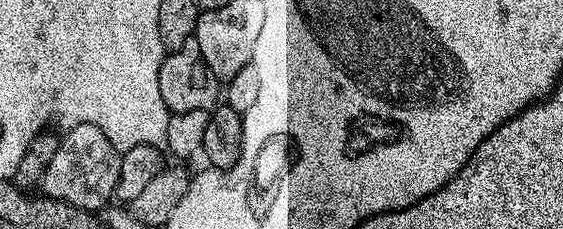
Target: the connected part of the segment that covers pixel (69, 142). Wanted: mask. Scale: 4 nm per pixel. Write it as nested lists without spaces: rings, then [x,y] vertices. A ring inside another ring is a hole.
[[[85,122],[71,127],[61,137],[58,152],[54,152],[54,160],[50,160],[50,168],[46,168],[42,183],[43,193],[83,210],[100,212],[108,201],[113,201],[120,175],[121,157],[121,151],[110,144],[102,128]]]

